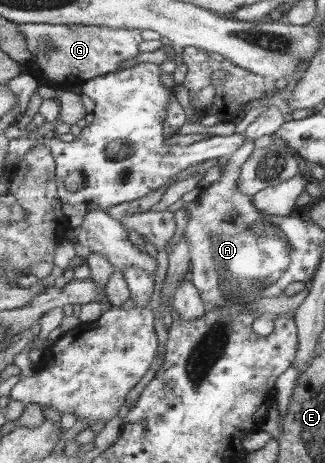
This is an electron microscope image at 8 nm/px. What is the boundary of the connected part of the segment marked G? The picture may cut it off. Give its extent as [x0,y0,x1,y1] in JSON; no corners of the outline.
[17,23,144,91]

